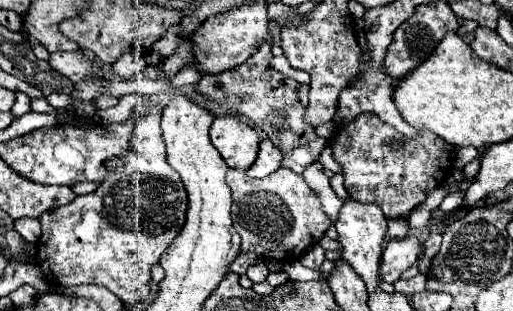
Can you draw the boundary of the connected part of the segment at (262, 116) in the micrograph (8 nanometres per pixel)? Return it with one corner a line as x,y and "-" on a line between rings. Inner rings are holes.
265,43
261,49
249,57
243,65
229,69
225,73
217,73
217,77
201,77
197,81
195,91
221,107
227,109
231,115
243,115
253,125
265,133
273,145
277,145
283,153
283,167
289,167
297,173
303,173
311,163
319,159
319,153
325,145
325,139
315,133
315,127
305,121
307,105
309,105
309,87
305,83
297,83
289,79
285,73
279,73
271,67
271,45

